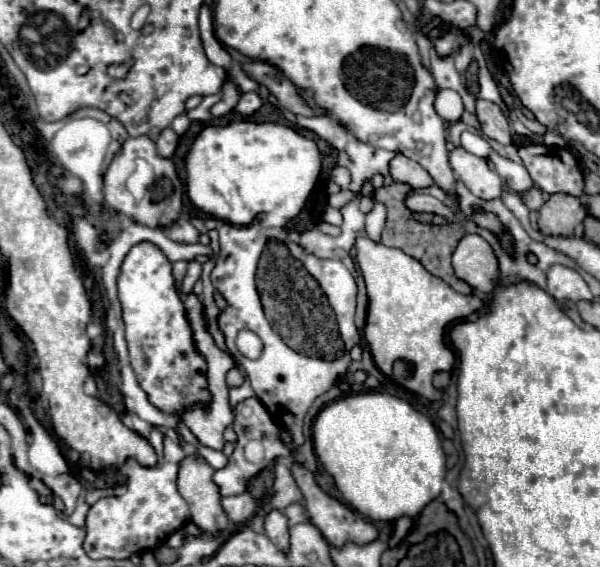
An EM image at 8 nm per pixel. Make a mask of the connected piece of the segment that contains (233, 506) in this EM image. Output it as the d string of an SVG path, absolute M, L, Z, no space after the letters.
M240 493L234 497L224 497L222 507L224 507L228 519L234 521L236 525L240 525L240 523L246 523L248 517L252 517L252 513L256 509L256 501L252 499L250 493Z

